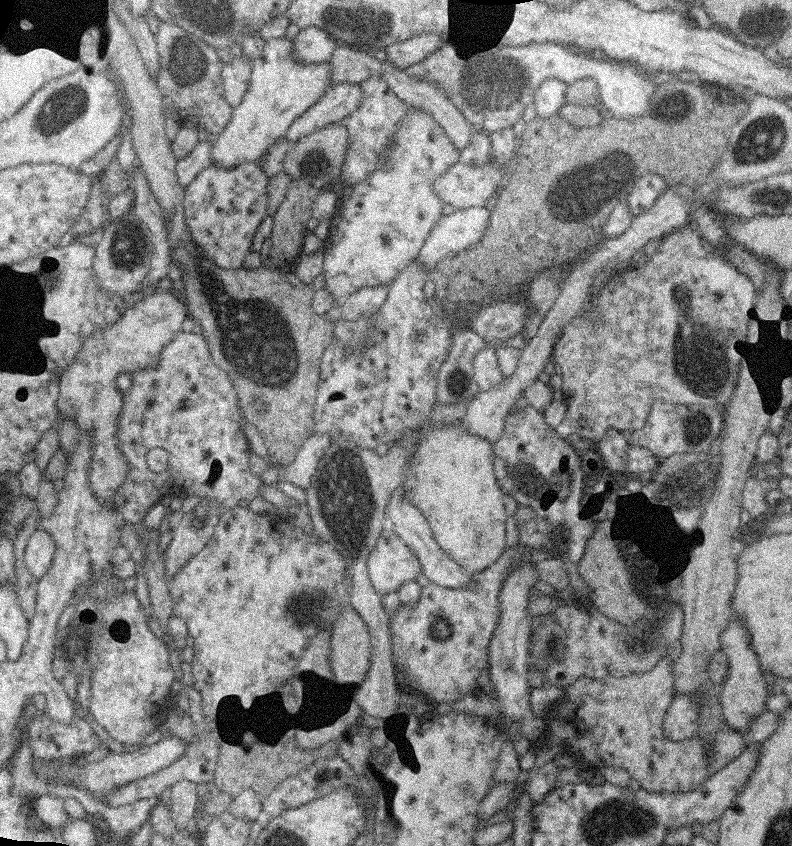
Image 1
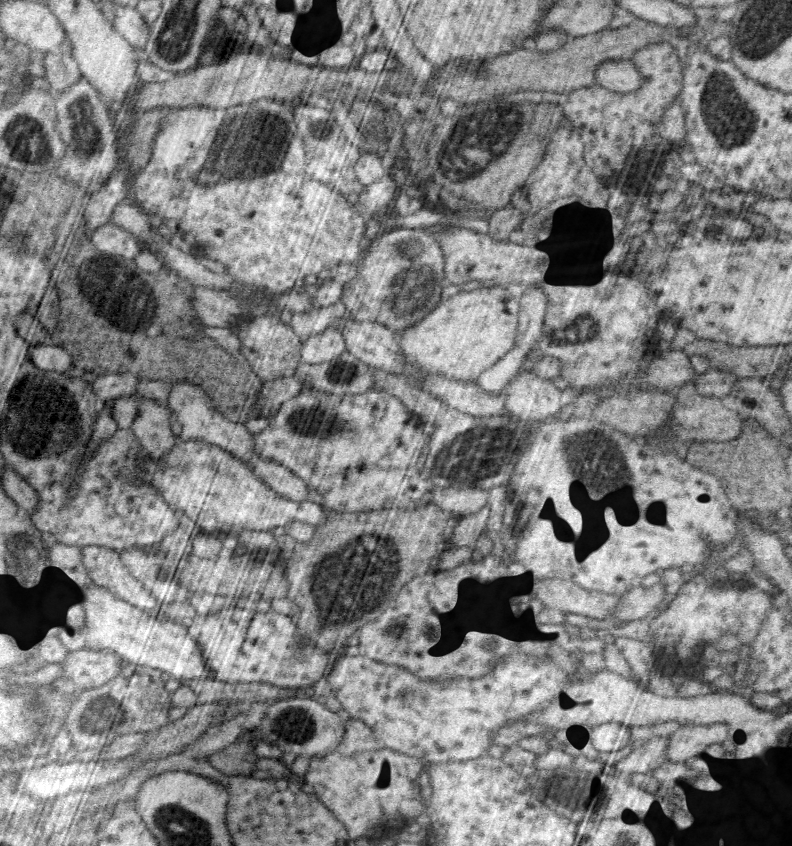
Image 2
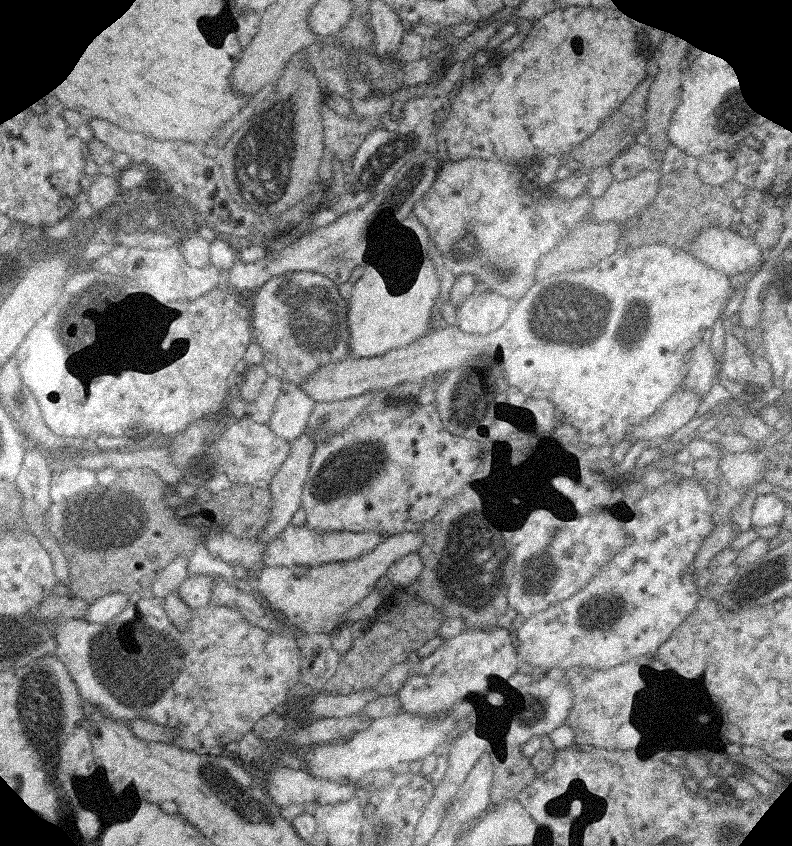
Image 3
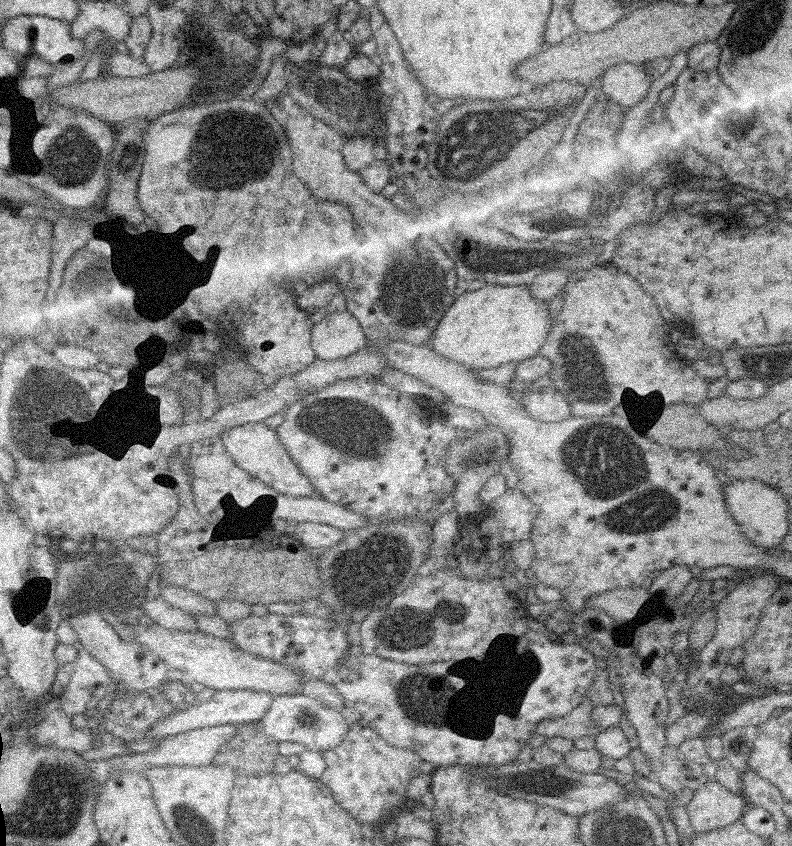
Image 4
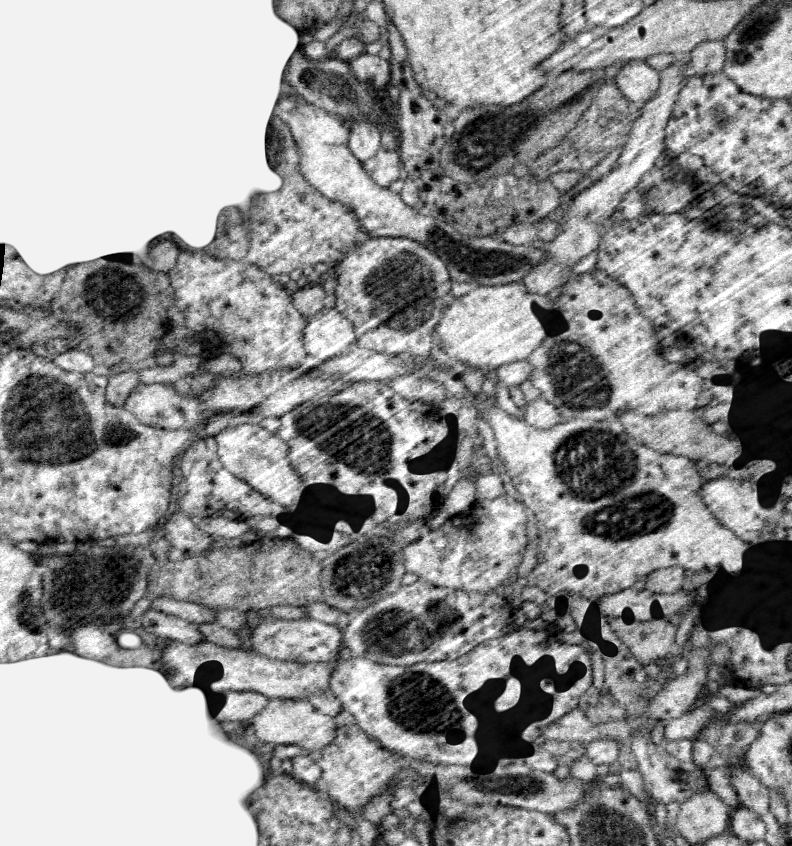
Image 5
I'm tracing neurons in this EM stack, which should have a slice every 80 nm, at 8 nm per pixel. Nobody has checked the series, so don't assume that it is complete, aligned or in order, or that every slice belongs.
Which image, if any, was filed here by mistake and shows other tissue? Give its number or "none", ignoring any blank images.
none

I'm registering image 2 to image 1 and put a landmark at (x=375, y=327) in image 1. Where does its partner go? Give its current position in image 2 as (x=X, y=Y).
(x=309, y=468)

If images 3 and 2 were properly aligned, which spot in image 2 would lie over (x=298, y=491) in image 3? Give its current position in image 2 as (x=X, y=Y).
(x=278, y=405)

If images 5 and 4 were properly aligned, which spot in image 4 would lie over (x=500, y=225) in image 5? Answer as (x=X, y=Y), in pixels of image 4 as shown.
(x=508, y=219)

